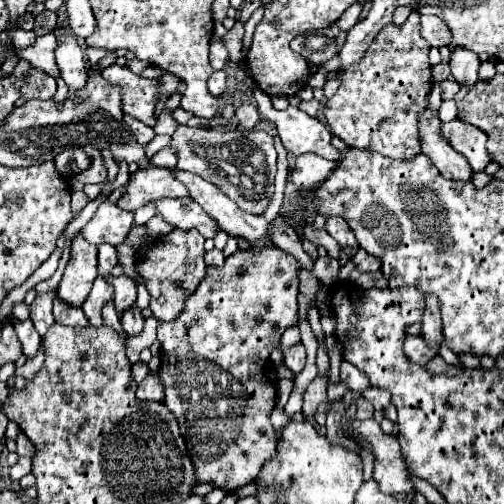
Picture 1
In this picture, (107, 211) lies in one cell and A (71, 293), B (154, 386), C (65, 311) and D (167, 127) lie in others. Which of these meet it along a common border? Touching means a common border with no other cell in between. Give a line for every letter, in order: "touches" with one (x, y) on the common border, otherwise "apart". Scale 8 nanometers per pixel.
A: touches (86, 240)
B: apart
C: apart
D: apart

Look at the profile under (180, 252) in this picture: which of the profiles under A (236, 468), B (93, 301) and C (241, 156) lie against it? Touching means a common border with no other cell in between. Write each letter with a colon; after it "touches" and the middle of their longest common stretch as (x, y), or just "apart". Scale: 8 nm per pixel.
A: touches (184, 305)
B: apart
C: apart

